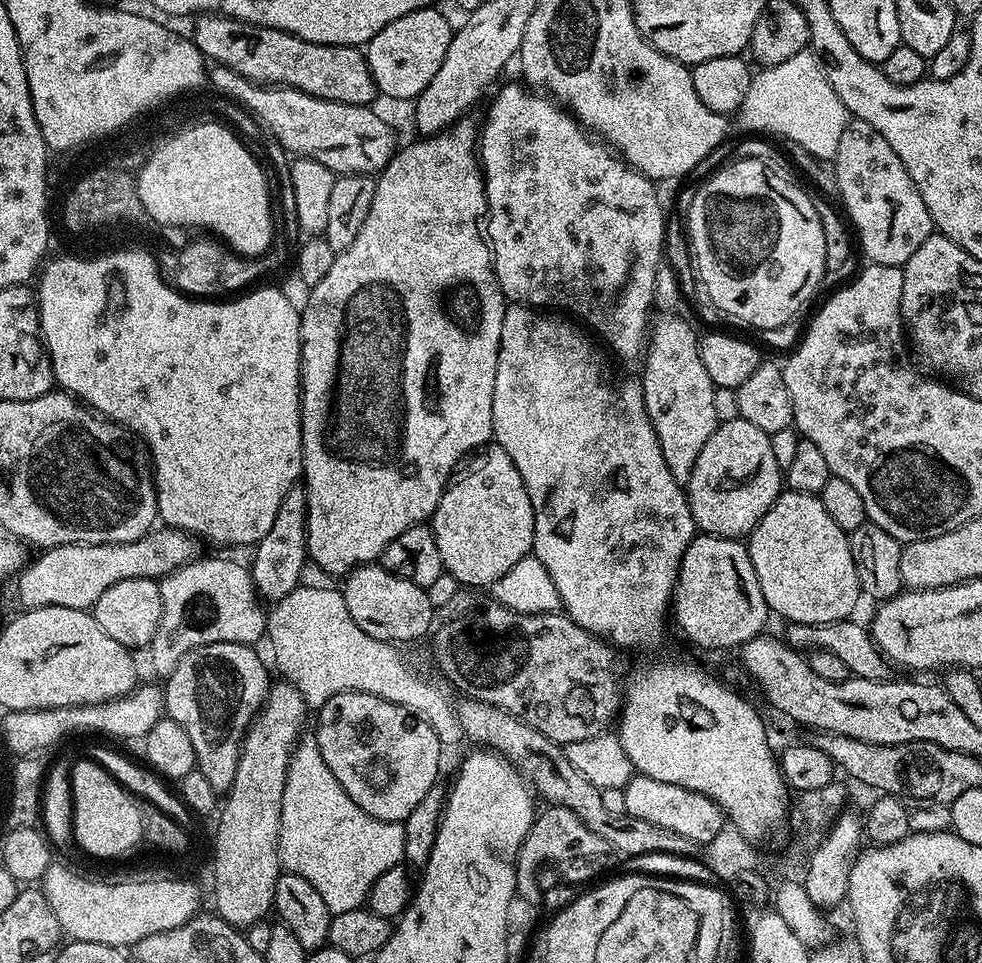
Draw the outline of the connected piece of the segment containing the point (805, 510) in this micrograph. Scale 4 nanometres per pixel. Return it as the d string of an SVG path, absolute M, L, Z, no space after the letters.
M787 490L781 491L778 499L772 503L770 510L766 510L766 514L760 519L758 526L752 531L752 535L747 537L746 540L750 562L754 566L754 574L758 574L758 586L762 586L762 598L766 598L769 609L775 615L777 612L784 619L784 622L788 624L829 624L830 622L849 619L855 613L852 611L855 610L856 603L862 600L862 589L858 582L858 570L854 566L854 558L852 557L848 538L849 533L842 531L838 526L838 522L834 522L834 518L830 518L830 514L826 514L826 506L822 506L819 496Z

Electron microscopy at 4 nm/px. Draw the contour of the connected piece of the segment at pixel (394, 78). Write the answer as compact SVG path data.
M433 6L414 10L410 14L387 24L373 40L368 41L366 55L370 74L376 83L377 93L415 101L420 93L426 90L427 83L434 78L434 74L437 74L438 68L442 65L454 31L453 25L448 25L447 18L439 12L438 8Z

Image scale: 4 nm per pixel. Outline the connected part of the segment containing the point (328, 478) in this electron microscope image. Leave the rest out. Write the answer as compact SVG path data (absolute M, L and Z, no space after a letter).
M461 118L436 135L425 135L423 138L416 138L413 144L408 144L405 148L403 145L397 151L396 155L392 157L392 161L375 177L374 202L370 202L370 214L366 214L366 222L362 222L362 230L358 230L358 238L354 238L354 242L350 242L350 246L345 252L337 255L334 266L330 266L326 278L322 278L322 282L311 285L309 292L312 293L309 294L304 308L302 304L302 311L300 312L300 354L302 357L300 362L300 425L302 426L302 458L304 459L302 487L306 494L306 542L308 543L308 560L311 563L316 563L322 571L329 572L332 576L344 578L352 569L359 568L361 564L371 564L379 561L380 555L386 550L386 546L390 542L394 542L394 538L398 538L398 534L413 528L415 524L431 521L444 489L448 487L450 477L457 471L461 461L475 452L476 449L483 448L485 444L493 439L494 374L498 366L498 350L502 338L502 318L504 317L506 301L504 292L500 289L499 282L496 281L496 270L492 266L492 249L485 233L482 231L482 221L485 219L488 203L484 197L484 174L478 159L478 124L470 119Z

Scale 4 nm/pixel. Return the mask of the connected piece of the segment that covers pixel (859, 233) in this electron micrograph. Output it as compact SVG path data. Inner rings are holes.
M849 119L846 130L842 130L842 139L838 142L834 167L838 200L842 208L844 203L843 211L854 229L859 251L861 248L869 256L867 259L874 264L905 264L910 254L914 254L914 250L918 250L918 246L922 246L922 242L926 242L926 238L933 235L934 225L930 210L926 210L926 202L922 202L922 194L918 194L918 186L914 186L914 178L910 178L906 166L902 166L902 158L894 154L890 142L886 142L886 138L882 138L882 134L874 130L874 126L864 120Z

